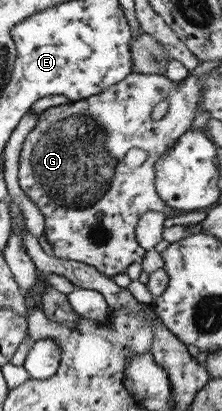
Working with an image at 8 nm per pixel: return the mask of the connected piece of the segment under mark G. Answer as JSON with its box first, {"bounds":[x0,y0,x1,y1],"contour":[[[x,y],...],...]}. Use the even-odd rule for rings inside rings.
{"bounds":[19,72,204,278],"contour":[[[132,72],[119,84],[62,106],[47,108],[37,119],[37,125],[24,141],[20,153],[19,185],[24,194],[40,209],[45,220],[45,240],[56,258],[82,262],[93,266],[103,276],[113,278],[133,262],[141,263],[146,249],[136,240],[138,219],[146,211],[167,214],[171,207],[157,195],[155,189],[155,164],[162,155],[177,143],[197,116],[197,109],[204,109],[200,78],[197,73],[176,84],[160,74]],[[166,100],[169,107],[159,120],[152,119],[152,110],[158,102]],[[130,148],[142,148],[147,152],[145,162],[135,168],[124,163]]]}

